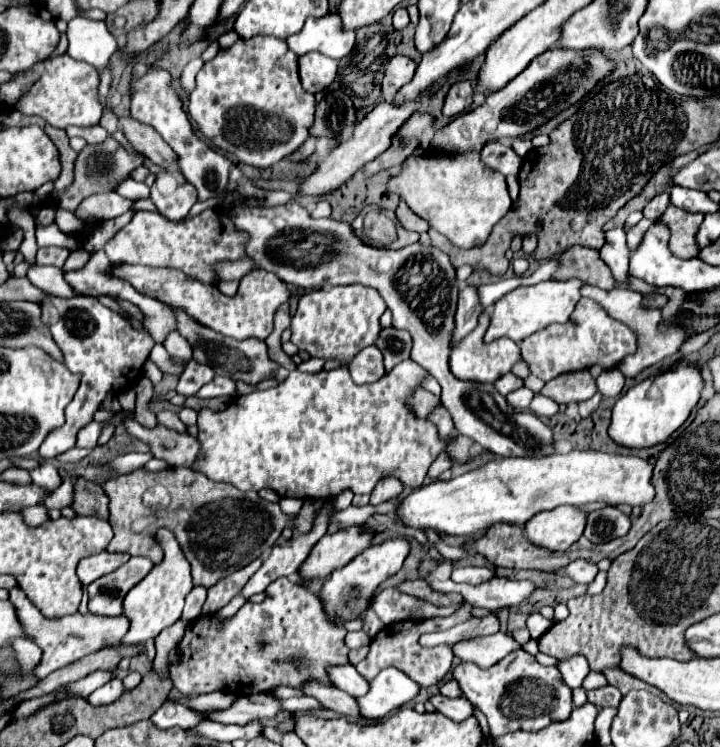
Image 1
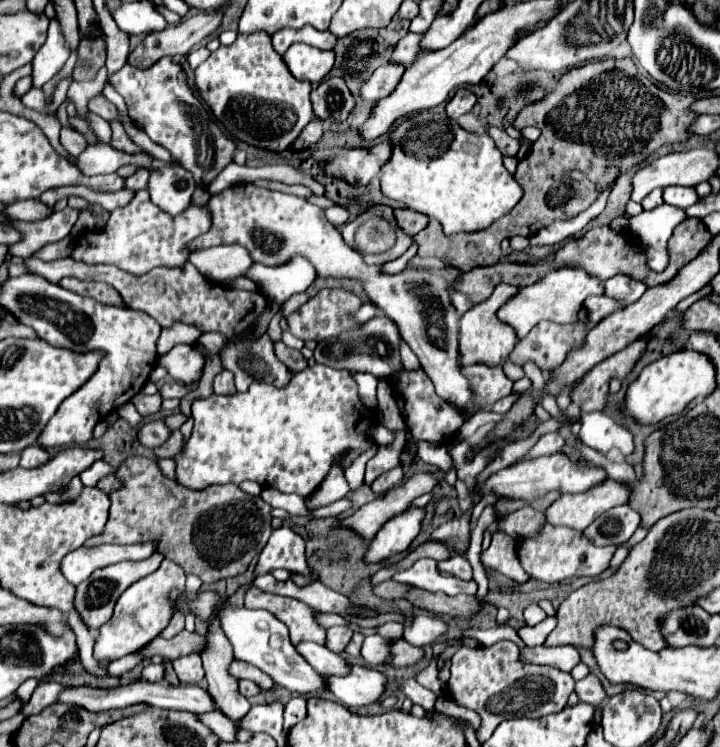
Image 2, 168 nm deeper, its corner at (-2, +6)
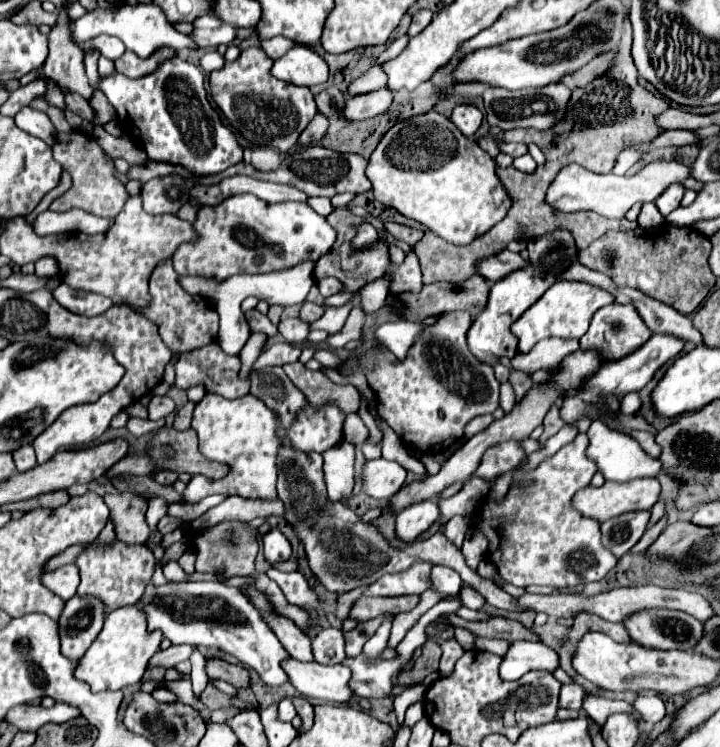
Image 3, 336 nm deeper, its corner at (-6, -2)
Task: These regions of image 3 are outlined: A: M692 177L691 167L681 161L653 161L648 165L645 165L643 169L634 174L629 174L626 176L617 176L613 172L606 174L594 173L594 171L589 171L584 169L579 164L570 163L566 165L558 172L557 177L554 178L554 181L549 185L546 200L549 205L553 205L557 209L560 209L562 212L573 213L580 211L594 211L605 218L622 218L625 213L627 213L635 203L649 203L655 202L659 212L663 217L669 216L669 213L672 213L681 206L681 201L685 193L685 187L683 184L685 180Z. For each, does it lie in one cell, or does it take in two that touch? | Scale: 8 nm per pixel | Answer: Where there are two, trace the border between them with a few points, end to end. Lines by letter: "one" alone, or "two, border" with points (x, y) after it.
A: two, border (681, 184), (671, 184), (653, 201)

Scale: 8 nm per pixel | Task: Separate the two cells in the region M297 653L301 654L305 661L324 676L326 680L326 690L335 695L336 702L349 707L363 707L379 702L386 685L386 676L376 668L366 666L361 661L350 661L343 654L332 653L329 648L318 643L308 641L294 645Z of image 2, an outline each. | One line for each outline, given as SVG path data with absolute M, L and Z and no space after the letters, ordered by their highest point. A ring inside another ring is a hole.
M304 641L294 646L321 676L344 676L350 671L351 661L343 654L332 653L324 645Z
M351 661L350 671L344 676L324 676L326 680L326 690L335 695L336 702L349 707L363 707L379 702L386 685L386 676L376 668L366 666L361 661Z

